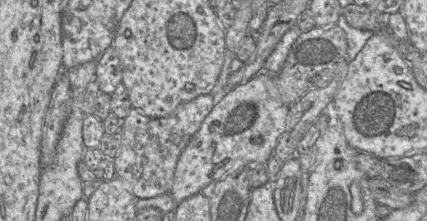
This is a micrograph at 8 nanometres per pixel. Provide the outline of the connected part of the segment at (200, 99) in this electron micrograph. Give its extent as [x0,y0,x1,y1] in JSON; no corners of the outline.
[114,94,217,198]

